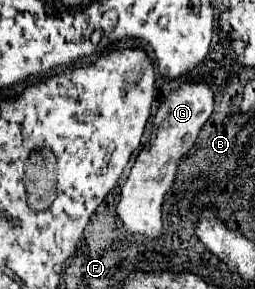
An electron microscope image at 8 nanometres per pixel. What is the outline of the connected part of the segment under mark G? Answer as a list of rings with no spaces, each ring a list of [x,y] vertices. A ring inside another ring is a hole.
[[[183,83],[175,89],[167,99],[161,101],[159,111],[153,119],[153,129],[137,155],[137,161],[121,187],[117,213],[123,221],[123,227],[131,233],[145,235],[149,239],[157,239],[163,231],[161,225],[161,205],[175,181],[175,169],[183,155],[195,145],[197,135],[205,121],[213,113],[213,89],[207,83]]]

